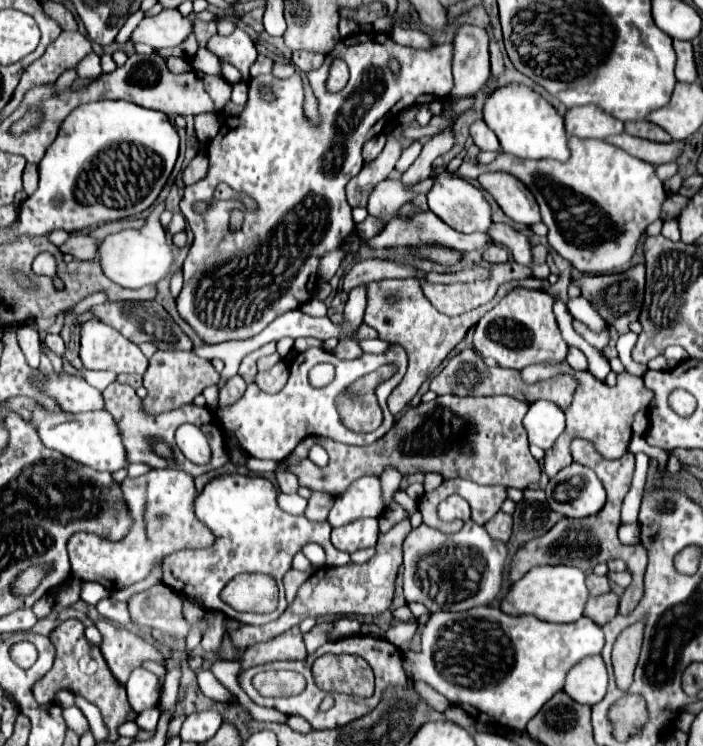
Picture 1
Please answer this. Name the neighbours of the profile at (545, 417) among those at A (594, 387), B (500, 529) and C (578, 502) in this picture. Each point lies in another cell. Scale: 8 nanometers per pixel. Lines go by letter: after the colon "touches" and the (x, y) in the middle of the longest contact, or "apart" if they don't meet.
A: touches (561, 432)
B: apart
C: apart

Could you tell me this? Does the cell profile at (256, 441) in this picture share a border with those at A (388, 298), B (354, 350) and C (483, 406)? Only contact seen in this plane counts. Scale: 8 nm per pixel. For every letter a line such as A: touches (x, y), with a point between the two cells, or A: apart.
A: touches (401, 378)
B: touches (346, 359)
C: touches (323, 435)

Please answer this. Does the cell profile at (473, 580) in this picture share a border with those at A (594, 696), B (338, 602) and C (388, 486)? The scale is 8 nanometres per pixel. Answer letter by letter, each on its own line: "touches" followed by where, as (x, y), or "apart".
A: apart
B: touches (402, 547)
C: apart

